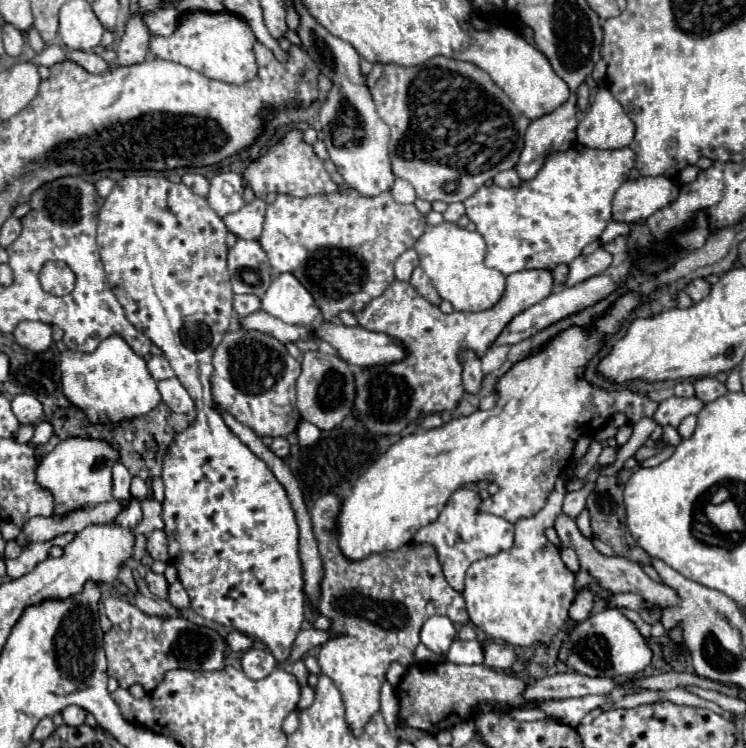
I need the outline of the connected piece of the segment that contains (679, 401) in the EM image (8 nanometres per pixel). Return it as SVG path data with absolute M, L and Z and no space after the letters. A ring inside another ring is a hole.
M672 396L672 398L668 398L668 400L658 404L654 420L660 426L668 426L670 424L670 426L678 428L678 424L686 416L698 414L700 408L702 408L702 402L696 396L692 396L692 398L676 398L676 396Z

